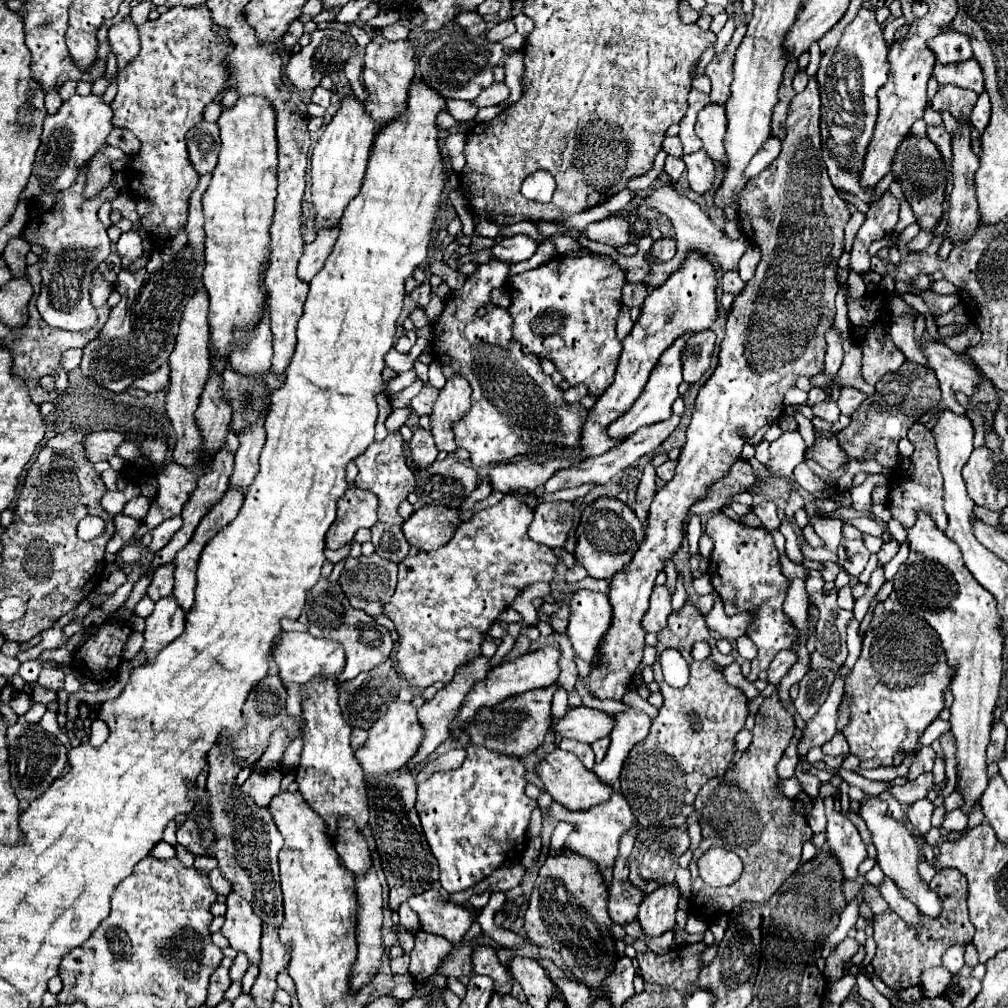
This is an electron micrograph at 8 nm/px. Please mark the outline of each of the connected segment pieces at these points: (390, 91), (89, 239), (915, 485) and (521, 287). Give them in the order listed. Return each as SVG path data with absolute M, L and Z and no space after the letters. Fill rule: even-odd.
M373 28L373 36L369 40L369 44L365 46L365 64L363 64L363 86L369 92L369 102L365 104L367 112L373 116L375 120L375 128L381 122L393 120L395 116L399 116L399 112L403 112L403 108L407 106L407 88L409 82L415 76L415 46L411 40L397 40L391 42L383 36L381 28Z
M87 164L77 168L77 180L67 190L59 192L45 192L29 202L29 210L43 210L43 212L29 212L27 228L23 230L23 238L31 244L39 244L47 250L47 256L41 260L41 276L43 286L37 298L37 308L43 320L61 330L83 332L91 330L97 324L97 312L89 302L89 284L91 272L107 260L111 252L111 240L107 236L107 228L99 222L97 210L105 200L115 200L119 196L119 188L115 180L111 180L99 194L87 198L85 192L87 180Z
M917 422L911 426L911 432L907 438L915 446L915 452L909 458L911 468L907 468L907 470L895 468L889 472L889 510L891 510L893 518L899 520L905 530L909 530L915 524L917 514L923 510L925 514L929 514L933 518L937 528L941 532L945 532L947 530L947 512L943 510L943 482L939 476L939 466L937 466L939 462L937 462L937 448L935 448L933 432L925 424Z
M595 254L557 256L535 270L513 276L507 280L513 338L531 354L551 358L571 386L585 382L589 394L601 396L613 382L621 354L615 324L623 282L623 270L609 256Z

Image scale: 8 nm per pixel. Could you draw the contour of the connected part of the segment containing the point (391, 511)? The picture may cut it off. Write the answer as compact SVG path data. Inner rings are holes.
M391 432L385 440L375 442L363 452L359 458L355 458L355 464L359 468L359 474L355 478L357 488L371 490L379 498L379 522L385 524L403 524L403 518L397 514L397 506L407 500L407 496L415 490L415 472L405 464L403 452L403 436L401 432Z

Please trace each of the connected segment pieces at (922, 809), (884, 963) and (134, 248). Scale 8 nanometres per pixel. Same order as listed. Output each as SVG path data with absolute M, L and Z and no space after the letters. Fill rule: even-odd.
M919 800L917 804L913 804L913 806L907 810L907 820L909 820L909 824L921 832L921 838L923 838L923 840L925 840L927 830L931 828L931 817L934 809L934 804L929 800Z
M943 868L939 870L933 880L929 882L935 892L943 898L943 916L939 920L927 920L923 918L923 926L911 928L905 924L903 918L899 918L895 912L887 910L879 916L875 916L875 942L877 952L873 958L875 974L893 990L901 992L909 986L919 986L921 974L933 966L941 966L943 954L949 946L955 944L969 944L973 940L975 928L969 920L967 912L967 878L955 870L955 868Z
M135 228L121 234L121 238L117 240L117 252L121 256L131 258L131 260L135 260L135 258L141 256L141 252L143 252L141 250L141 236L139 236L139 232Z

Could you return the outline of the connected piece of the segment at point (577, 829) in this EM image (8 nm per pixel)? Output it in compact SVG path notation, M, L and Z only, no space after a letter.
M617 792L617 796L613 796L607 804L595 806L595 808L591 808L587 812L571 812L571 810L563 808L561 804L553 802L549 810L549 815L559 818L563 822L573 824L573 832L569 834L569 838L565 842L567 852L581 854L581 856L589 858L591 862L595 862L599 866L599 872L603 874L605 882L611 882L615 858L619 854L619 838L621 838L623 832L627 832L627 828L631 828L631 824L635 820L635 816L633 816L627 800L623 800L623 796Z

